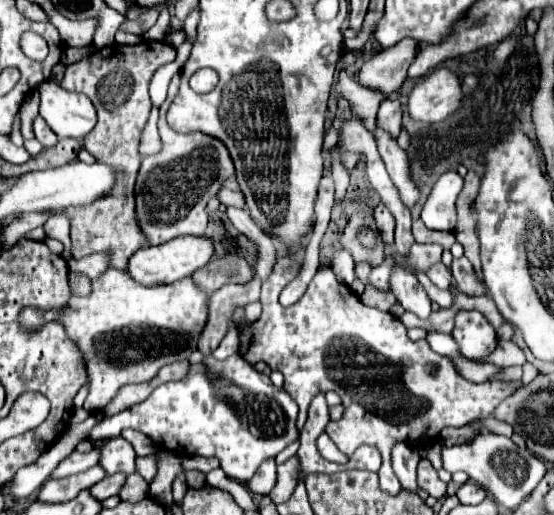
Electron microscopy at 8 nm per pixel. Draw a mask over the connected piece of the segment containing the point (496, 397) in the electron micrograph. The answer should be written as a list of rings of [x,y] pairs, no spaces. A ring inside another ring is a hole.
[[[290,256],[278,258],[272,276],[262,286],[262,316],[254,324],[238,330],[240,354],[250,364],[266,362],[272,370],[280,370],[284,374],[284,390],[300,406],[298,428],[302,428],[307,420],[310,400],[318,392],[334,390],[342,398],[344,416],[342,420],[336,422],[336,436],[332,440],[338,446],[338,450],[348,458],[362,444],[376,446],[382,454],[382,466],[378,470],[380,488],[386,494],[396,496],[402,490],[390,464],[390,452],[394,444],[398,444],[398,440],[406,440],[416,448],[422,448],[430,442],[438,442],[442,428],[466,426],[472,420],[490,416],[504,398],[508,398],[514,390],[522,386],[522,382],[500,382],[500,380],[476,384],[462,378],[450,358],[436,354],[426,340],[412,342],[406,336],[406,326],[400,320],[396,320],[390,312],[364,306],[360,298],[346,284],[336,280],[330,268],[316,272],[304,296],[296,304],[288,308],[280,306],[278,296],[282,292],[282,286],[290,284],[298,276],[298,268],[300,268],[298,260],[290,260]]]

